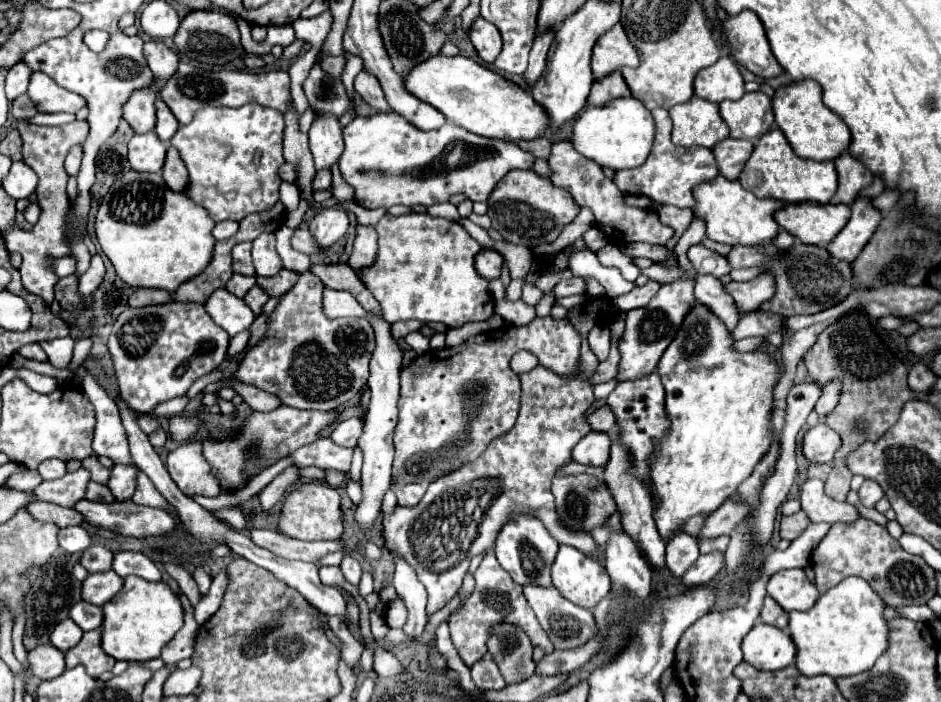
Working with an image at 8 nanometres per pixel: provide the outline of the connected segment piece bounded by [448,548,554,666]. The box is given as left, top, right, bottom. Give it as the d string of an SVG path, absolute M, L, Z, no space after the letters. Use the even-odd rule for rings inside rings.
M488 548L484 552L484 558L482 558L478 570L474 572L474 578L476 578L474 594L468 598L466 606L448 620L452 642L466 666L472 666L486 654L488 628L494 624L500 624L500 620L506 620L508 624L518 624L520 628L526 628L526 634L532 638L532 644L542 646L546 654L554 650L550 640L546 640L546 632L542 632L542 628L538 628L538 620L536 620L530 604L522 596L522 586L516 584L508 572L504 572L504 568L498 564L492 548Z

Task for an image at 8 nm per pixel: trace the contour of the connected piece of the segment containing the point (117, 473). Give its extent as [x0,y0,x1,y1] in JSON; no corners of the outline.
[108,466,136,502]

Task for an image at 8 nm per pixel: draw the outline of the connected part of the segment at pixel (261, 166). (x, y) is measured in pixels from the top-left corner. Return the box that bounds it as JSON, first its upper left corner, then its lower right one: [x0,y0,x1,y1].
[170,106,286,222]

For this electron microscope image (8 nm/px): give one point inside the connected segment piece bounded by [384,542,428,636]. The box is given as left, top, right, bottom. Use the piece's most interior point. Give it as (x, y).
(406, 582)

